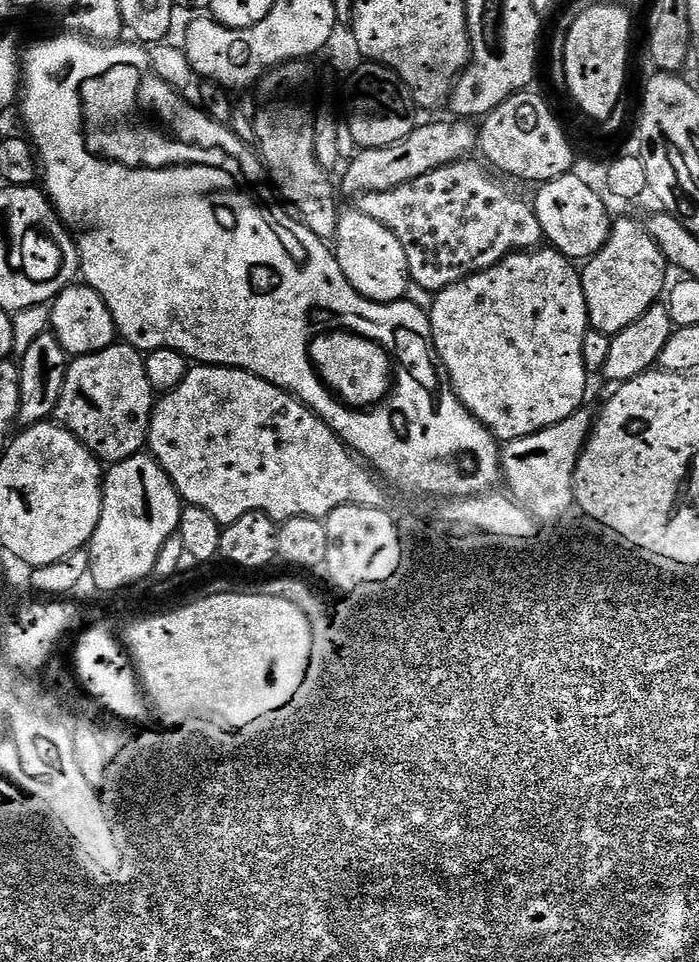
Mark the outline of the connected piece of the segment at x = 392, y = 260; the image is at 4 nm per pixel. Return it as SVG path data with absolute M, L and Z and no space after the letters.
M359 207L341 211L340 221L336 223L336 234L334 237L334 251L338 266L342 266L342 274L346 274L348 281L362 295L372 299L399 299L410 285L408 275L408 263L406 262L406 250L402 250L402 242L389 230L383 220L377 220L368 212Z

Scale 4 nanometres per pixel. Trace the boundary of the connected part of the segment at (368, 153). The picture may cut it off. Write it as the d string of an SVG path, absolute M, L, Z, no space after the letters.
M471 119L468 120L432 120L429 124L417 123L415 127L403 136L391 141L380 142L375 146L364 146L347 161L348 169L344 172L344 188L348 192L386 192L389 188L396 188L407 180L421 176L431 171L439 164L448 164L451 160L463 159L478 144L478 128Z

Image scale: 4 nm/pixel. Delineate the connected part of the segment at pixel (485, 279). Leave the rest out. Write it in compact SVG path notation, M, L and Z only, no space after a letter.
M536 246L531 250L520 250L524 252L512 252L505 260L468 276L465 280L456 280L453 284L445 283L435 293L436 301L430 307L430 319L432 321L432 340L436 343L436 355L446 373L446 379L452 386L452 391L464 402L467 408L471 408L475 416L487 425L488 428L499 430L499 428L512 428L515 424L523 422L527 416L540 412L543 408L557 409L565 407L569 403L572 391L580 380L580 367L586 360L586 353L582 350L582 318L590 311L588 302L588 291L584 285L584 269L579 259L571 256L569 249L564 246Z

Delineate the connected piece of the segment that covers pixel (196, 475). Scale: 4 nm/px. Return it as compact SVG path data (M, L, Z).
M197 363L195 366L189 367L188 373L184 375L177 388L165 391L161 396L164 397L161 400L159 397L155 401L152 420L148 424L147 451L160 463L162 470L166 470L166 474L172 479L172 485L180 493L181 501L202 506L202 510L210 510L210 514L214 514L214 518L218 521L234 520L245 510L259 510L269 514L277 514L276 512L307 514L319 517L321 514L331 512L341 502L363 501L367 497L364 495L372 488L373 473L370 471L369 465L341 440L338 433L321 416L317 416L311 408L307 408L291 392L278 387L271 380L263 380L261 376L256 376L245 368Z

